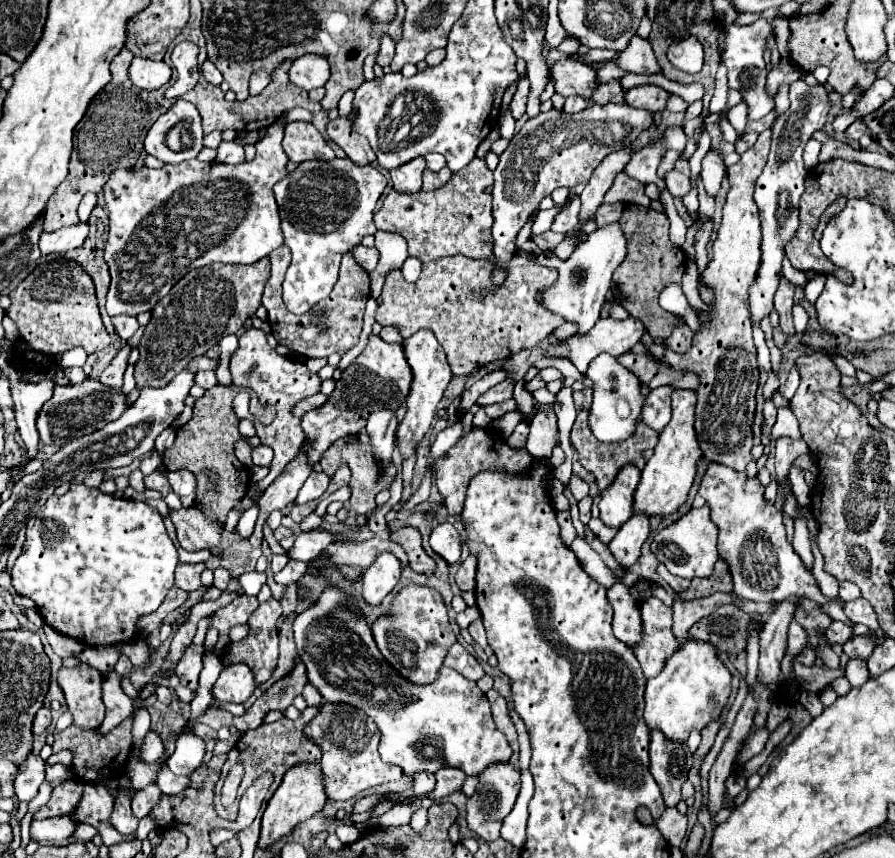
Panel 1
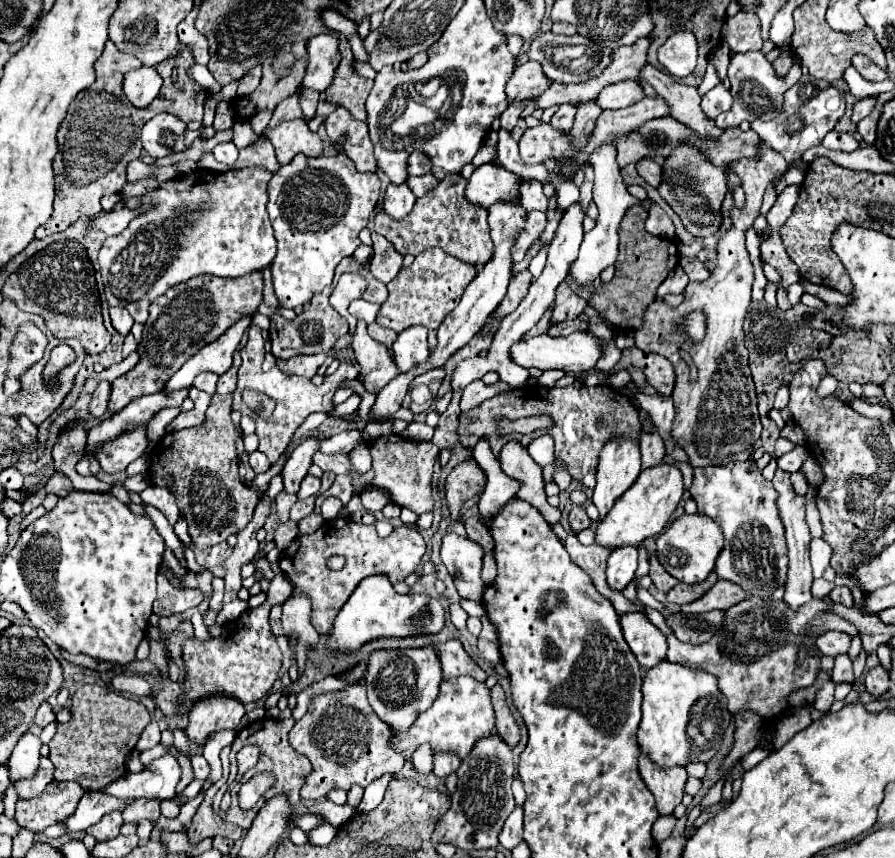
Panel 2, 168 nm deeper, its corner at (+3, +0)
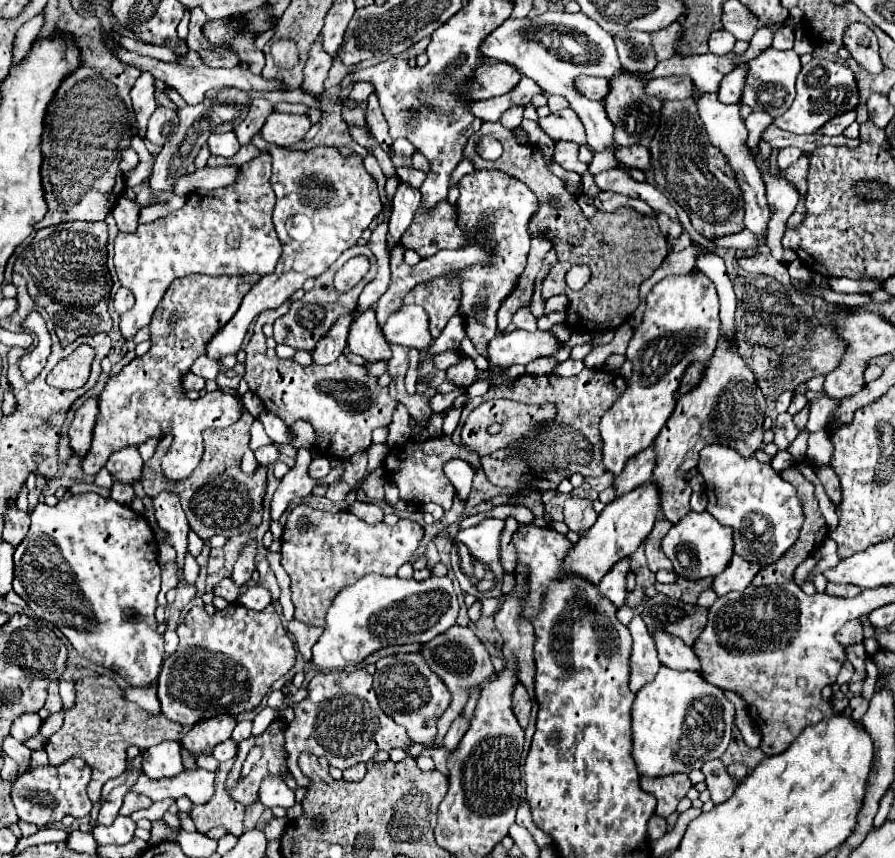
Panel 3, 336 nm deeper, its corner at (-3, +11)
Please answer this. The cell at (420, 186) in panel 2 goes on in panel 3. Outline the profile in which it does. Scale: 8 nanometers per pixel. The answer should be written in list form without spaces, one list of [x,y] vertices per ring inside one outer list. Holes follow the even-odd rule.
[[[397,167],[397,175],[399,175],[405,183],[409,183],[411,187],[419,187],[421,181],[427,177],[423,171],[417,171],[417,169],[413,169],[413,167]]]

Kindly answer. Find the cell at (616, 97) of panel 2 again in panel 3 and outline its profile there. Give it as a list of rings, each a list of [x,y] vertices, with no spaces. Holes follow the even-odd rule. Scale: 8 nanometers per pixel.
[[[577,77],[575,89],[589,99],[601,101],[601,97],[605,97],[605,89],[609,89],[609,83],[605,77]]]

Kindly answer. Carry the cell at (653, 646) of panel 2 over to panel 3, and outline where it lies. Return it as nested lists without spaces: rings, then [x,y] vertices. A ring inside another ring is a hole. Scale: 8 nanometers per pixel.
[[[657,633],[655,645],[659,651],[659,659],[665,667],[677,669],[677,671],[697,671],[703,673],[701,663],[691,647],[687,647],[683,641],[677,641],[677,637],[669,637],[667,633]]]

